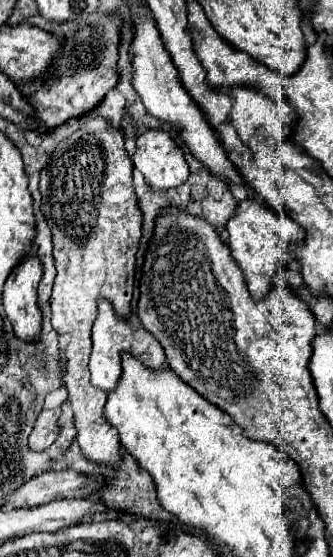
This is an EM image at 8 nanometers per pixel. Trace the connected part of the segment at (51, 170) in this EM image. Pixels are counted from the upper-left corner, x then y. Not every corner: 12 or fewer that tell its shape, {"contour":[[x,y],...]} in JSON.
{"contour":[[104,118],[40,170],[52,326],[86,458],[120,464],[90,384],[98,298],[130,314],[142,212]]}

